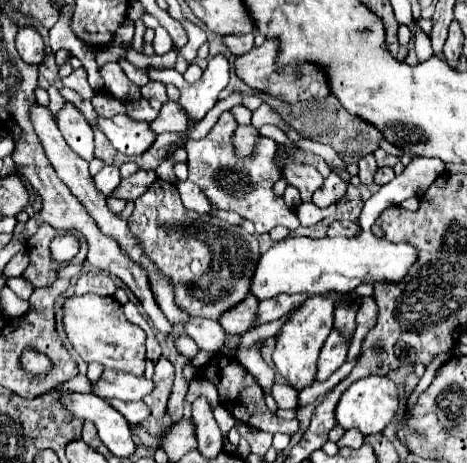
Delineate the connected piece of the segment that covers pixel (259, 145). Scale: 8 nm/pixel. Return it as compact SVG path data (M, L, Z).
M224 112L214 128L202 140L188 140L188 180L194 182L214 206L222 210L238 212L242 218L254 222L256 234L266 234L274 226L286 226L288 230L296 230L300 226L296 212L292 212L282 198L274 194L274 184L280 180L280 170L274 164L276 142L260 136L254 144L254 152L248 158L238 158L234 154L234 146L230 148L230 130L232 136L238 128L232 112Z

